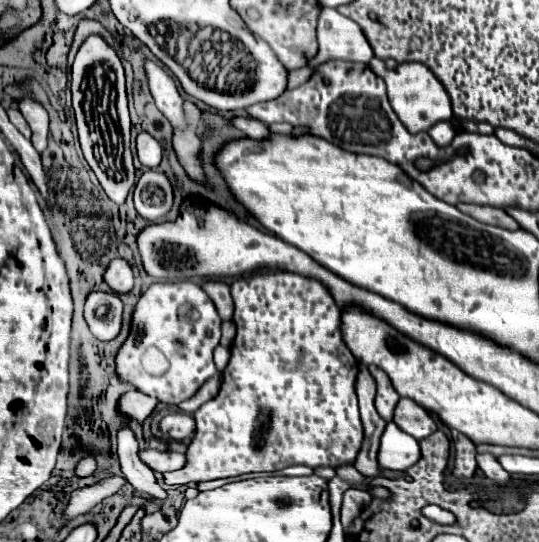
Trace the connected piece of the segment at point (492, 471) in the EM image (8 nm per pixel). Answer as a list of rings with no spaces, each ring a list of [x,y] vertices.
[[[478,454],[478,456],[476,456],[476,462],[478,462],[478,466],[482,468],[484,476],[486,476],[492,484],[496,484],[496,486],[506,486],[506,484],[510,482],[510,474],[500,466],[500,462],[496,460],[496,456],[492,456],[492,454]]]

